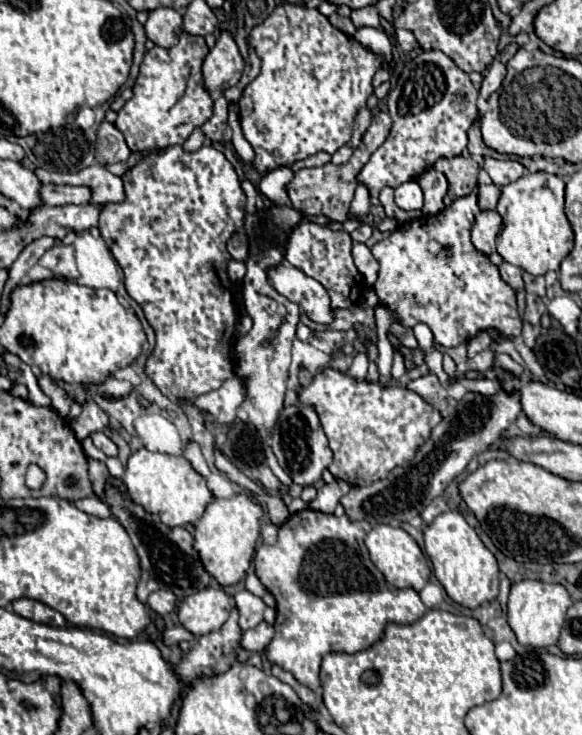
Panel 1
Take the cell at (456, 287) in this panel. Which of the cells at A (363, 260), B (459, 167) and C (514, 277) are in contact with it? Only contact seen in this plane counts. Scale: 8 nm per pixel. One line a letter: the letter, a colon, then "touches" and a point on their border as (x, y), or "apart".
A: touches (378, 264)
B: touches (464, 195)
C: touches (505, 281)

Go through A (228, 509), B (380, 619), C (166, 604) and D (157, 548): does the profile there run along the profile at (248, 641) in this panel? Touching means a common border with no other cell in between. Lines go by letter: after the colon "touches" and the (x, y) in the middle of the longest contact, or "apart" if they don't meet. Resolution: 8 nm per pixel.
A: apart
B: touches (272, 637)
C: apart
D: apart

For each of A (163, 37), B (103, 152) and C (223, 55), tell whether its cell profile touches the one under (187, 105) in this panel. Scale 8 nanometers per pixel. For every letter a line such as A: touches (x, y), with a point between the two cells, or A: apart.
A: touches (172, 45)
B: touches (123, 137)
C: touches (202, 73)

